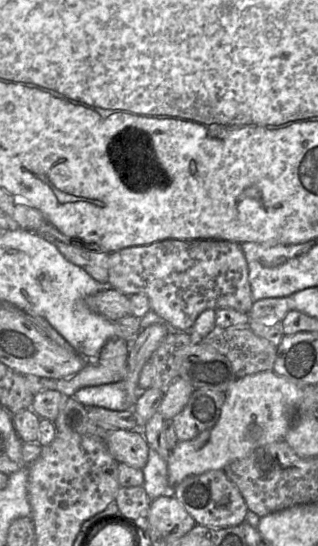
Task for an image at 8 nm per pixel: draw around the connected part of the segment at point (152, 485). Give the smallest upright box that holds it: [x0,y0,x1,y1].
[142,448,173,500]

